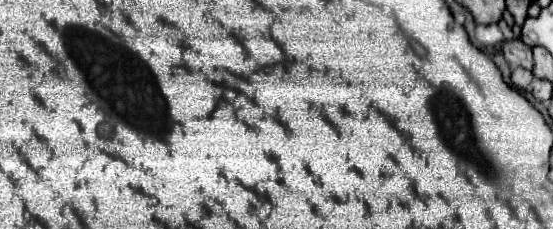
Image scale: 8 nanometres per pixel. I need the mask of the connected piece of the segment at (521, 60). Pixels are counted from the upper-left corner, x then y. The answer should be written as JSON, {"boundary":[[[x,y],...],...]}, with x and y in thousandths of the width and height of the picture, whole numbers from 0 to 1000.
{"boundary":[[[944,170],[911,179],[908,188],[908,231],[911,231],[911,258],[919,266],[922,301],[933,301],[933,293],[962,301],[962,284],[966,284],[966,266],[962,266],[962,214]]]}

